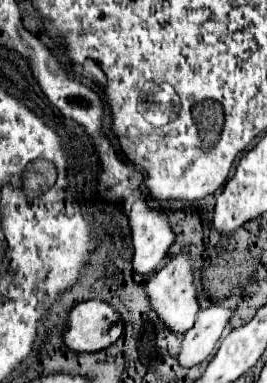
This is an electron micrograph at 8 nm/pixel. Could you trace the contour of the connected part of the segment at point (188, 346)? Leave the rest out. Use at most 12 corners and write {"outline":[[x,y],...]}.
{"outline":[[213,304],[185,332],[179,362],[209,358],[233,310]]}

